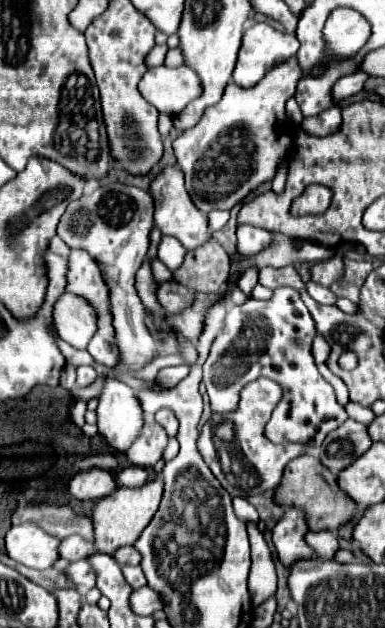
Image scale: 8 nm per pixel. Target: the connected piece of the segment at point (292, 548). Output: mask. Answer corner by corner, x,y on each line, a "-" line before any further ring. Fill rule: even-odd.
287,509
283,519
273,527
273,545
279,561
287,569
297,561
313,557
313,549
303,541
303,533
307,533
307,523
299,509

